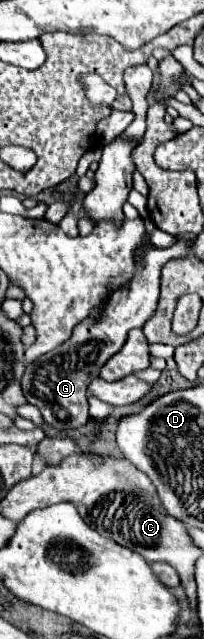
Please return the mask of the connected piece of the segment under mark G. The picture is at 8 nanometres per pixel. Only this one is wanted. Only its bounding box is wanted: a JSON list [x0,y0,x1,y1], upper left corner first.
[21,218,185,430]

